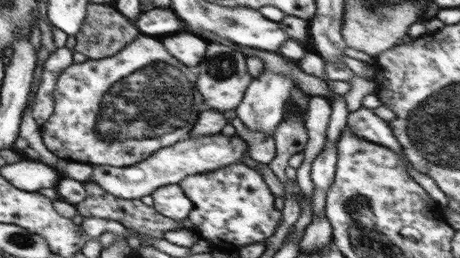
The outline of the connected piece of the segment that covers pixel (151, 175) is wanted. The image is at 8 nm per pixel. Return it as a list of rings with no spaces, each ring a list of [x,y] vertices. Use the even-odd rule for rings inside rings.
[[[219,134],[187,137],[173,146],[162,148],[152,156],[127,167],[93,165],[92,181],[112,196],[124,199],[140,199],[154,190],[179,182],[191,174],[202,174],[218,170],[223,166],[243,163],[242,157],[249,156],[249,145],[238,135],[230,137]]]

